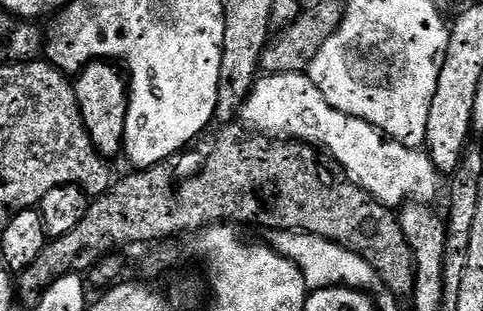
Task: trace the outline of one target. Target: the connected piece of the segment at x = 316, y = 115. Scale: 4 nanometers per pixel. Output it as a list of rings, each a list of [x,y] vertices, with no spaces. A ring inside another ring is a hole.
[[[303,72],[265,74],[241,104],[239,120],[262,136],[311,144],[326,153],[345,179],[357,184],[381,204],[394,210],[406,201],[430,202],[443,192],[443,176],[424,151],[390,140],[375,126],[343,114],[319,94],[319,86]],[[442,180],[442,184],[441,184]],[[409,196],[409,197],[408,197]]]

